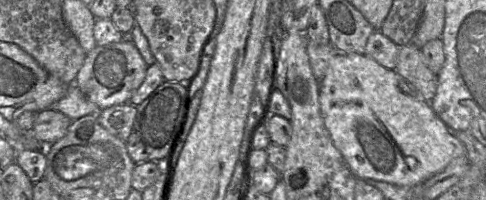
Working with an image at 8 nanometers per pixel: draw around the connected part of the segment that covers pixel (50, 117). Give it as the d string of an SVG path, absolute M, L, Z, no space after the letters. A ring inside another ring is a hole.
M44 109L36 112L32 133L43 144L52 144L65 136L72 120L59 111Z

